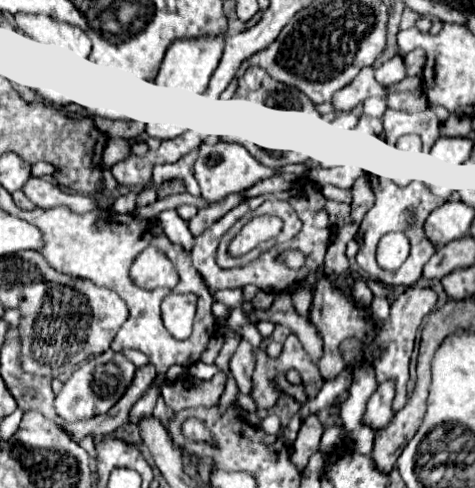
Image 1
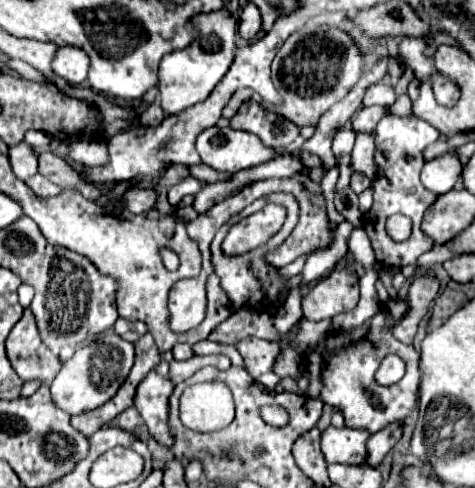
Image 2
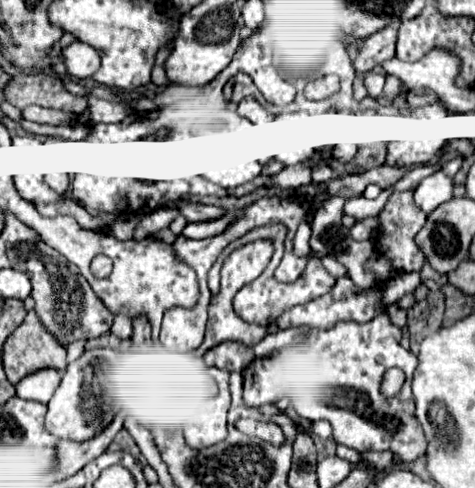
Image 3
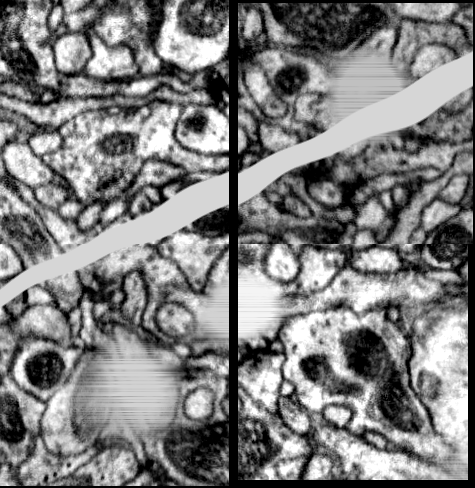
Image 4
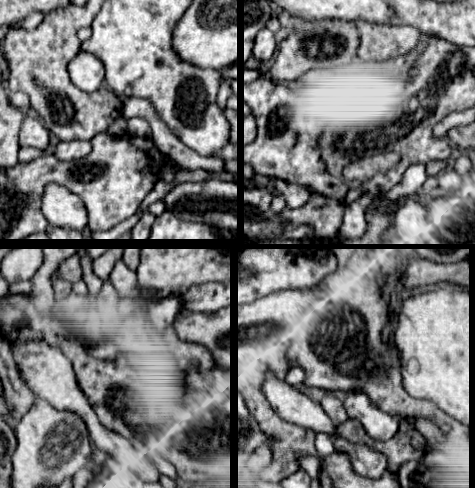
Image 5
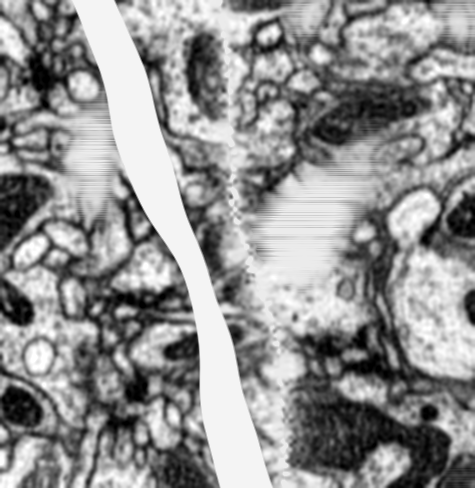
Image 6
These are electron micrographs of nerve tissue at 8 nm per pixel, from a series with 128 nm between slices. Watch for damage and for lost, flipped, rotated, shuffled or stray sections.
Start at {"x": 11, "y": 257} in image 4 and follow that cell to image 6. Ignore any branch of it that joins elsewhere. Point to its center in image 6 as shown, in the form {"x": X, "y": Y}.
{"x": 33, "y": 250}

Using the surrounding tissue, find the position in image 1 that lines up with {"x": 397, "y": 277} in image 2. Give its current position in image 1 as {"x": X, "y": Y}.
{"x": 393, "y": 293}

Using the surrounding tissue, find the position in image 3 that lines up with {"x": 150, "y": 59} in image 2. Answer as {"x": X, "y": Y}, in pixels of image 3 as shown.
{"x": 150, "y": 57}

